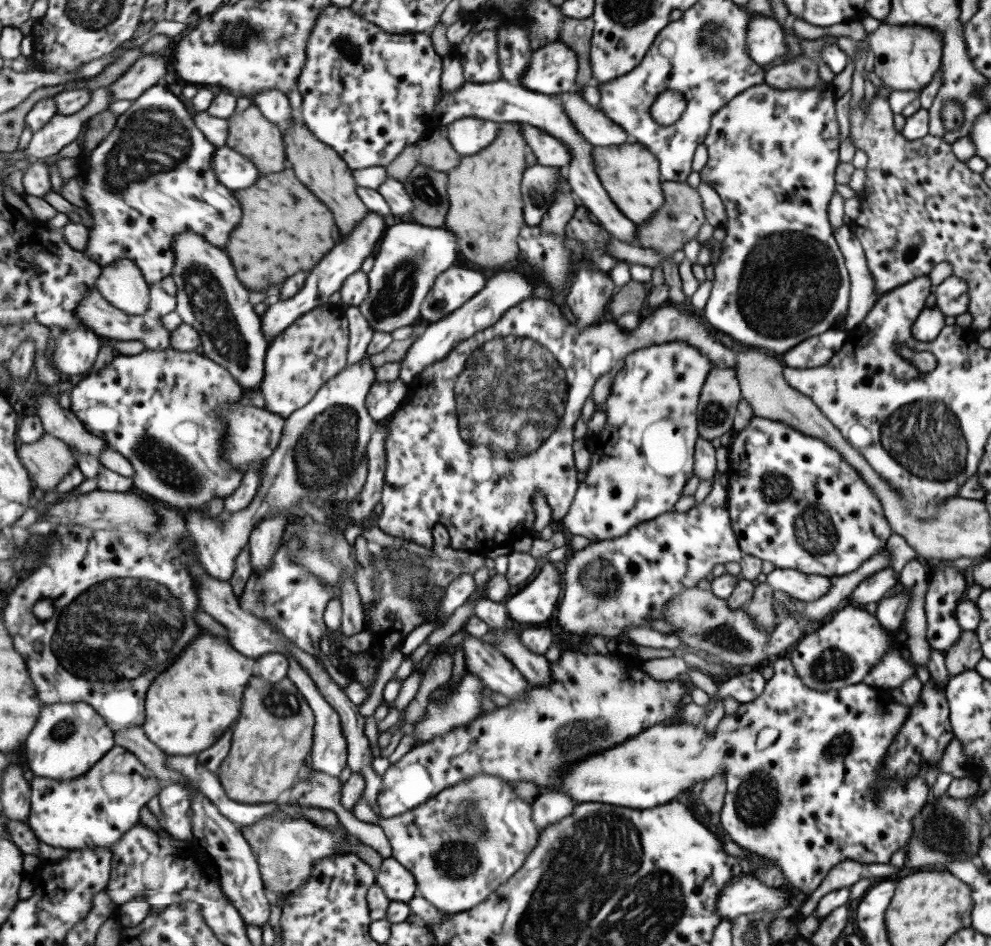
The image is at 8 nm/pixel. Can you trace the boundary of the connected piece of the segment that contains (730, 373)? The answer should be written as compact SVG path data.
M712 365L698 396L696 429L705 440L732 429L740 388L733 368Z

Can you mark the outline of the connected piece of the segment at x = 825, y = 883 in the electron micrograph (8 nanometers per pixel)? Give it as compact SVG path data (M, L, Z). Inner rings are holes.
M845 859L839 864L834 864L827 871L819 886L807 898L801 900L801 906L793 915L793 919L798 920L809 916L815 909L819 899L831 891L849 888L861 878L869 878L874 882L878 879L887 878L891 874L897 874L897 872L899 872L899 869L889 863L865 864Z

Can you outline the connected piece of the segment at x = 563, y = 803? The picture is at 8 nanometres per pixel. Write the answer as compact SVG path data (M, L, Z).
M540 791L532 803L534 810L533 822L536 822L538 829L543 829L549 824L559 823L561 819L569 817L569 814L578 803L575 800L571 800L563 792Z

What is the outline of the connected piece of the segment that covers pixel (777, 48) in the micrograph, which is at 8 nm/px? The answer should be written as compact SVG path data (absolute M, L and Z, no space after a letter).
M753 13L747 23L745 44L747 54L756 60L772 60L787 52L777 21L757 13Z

